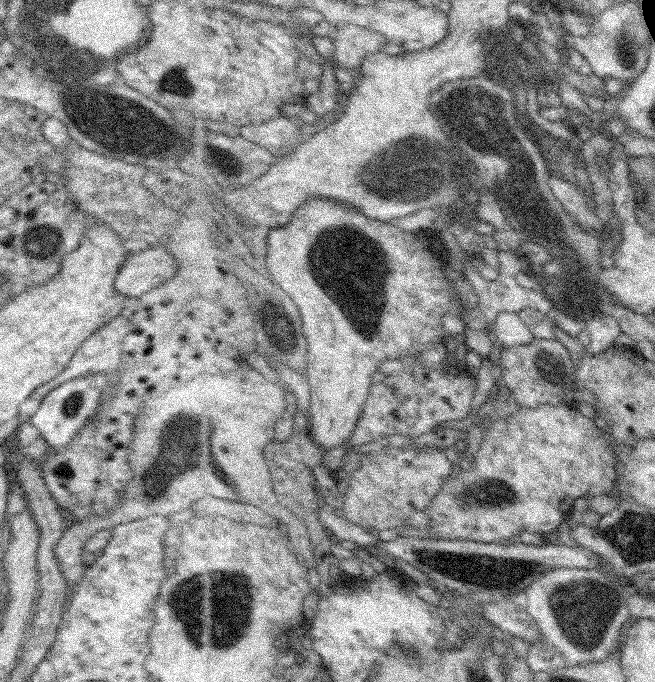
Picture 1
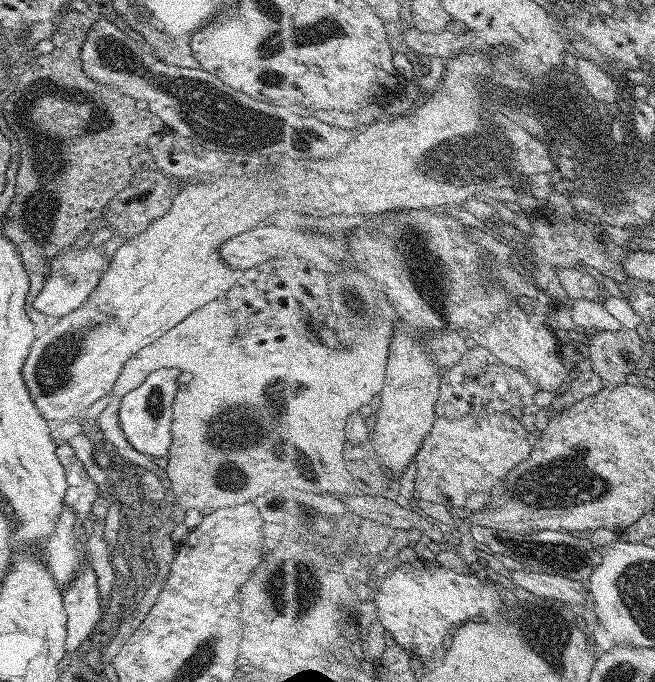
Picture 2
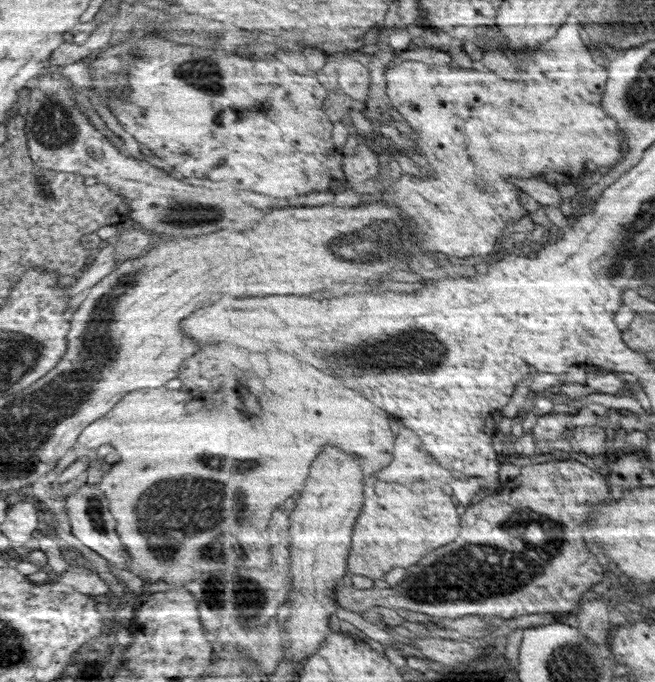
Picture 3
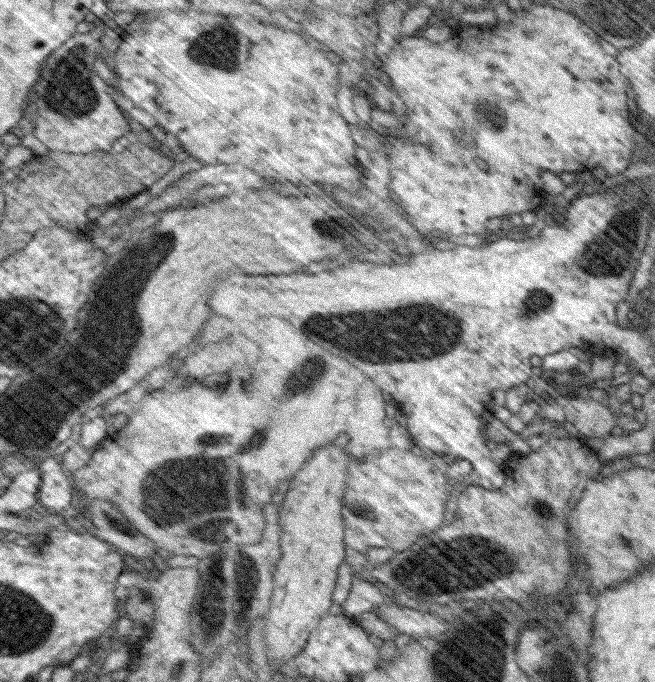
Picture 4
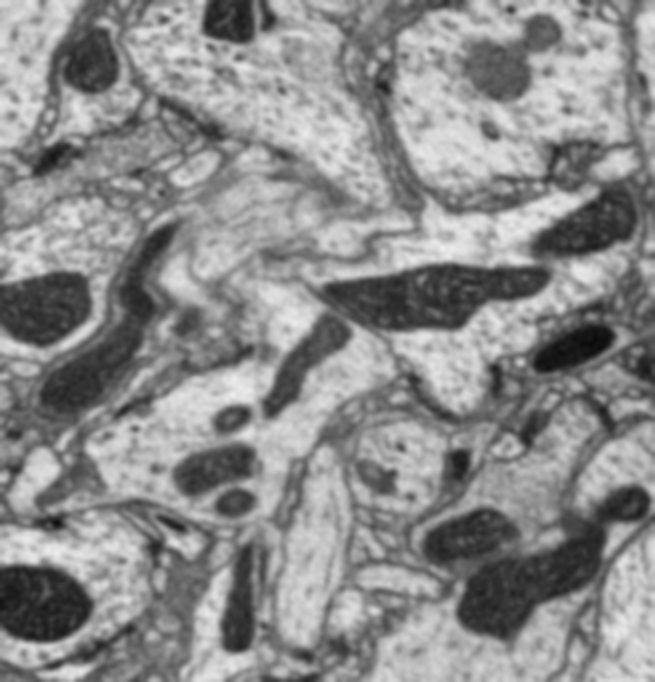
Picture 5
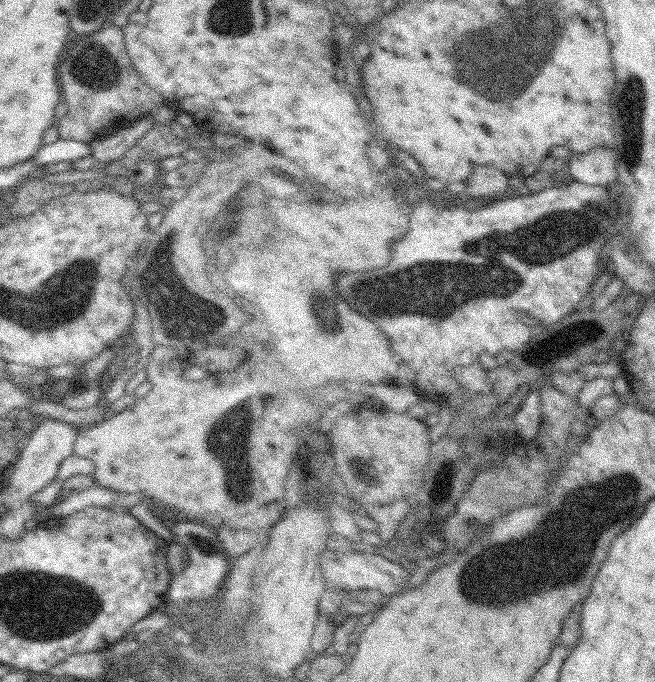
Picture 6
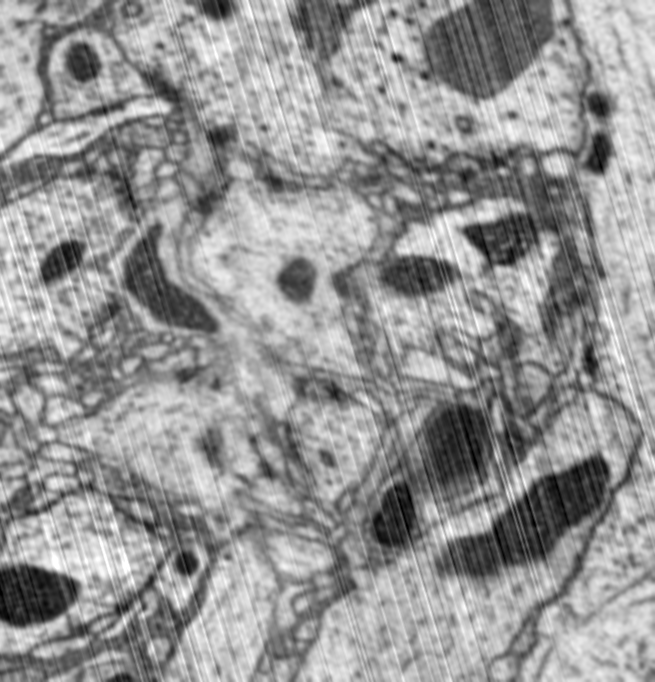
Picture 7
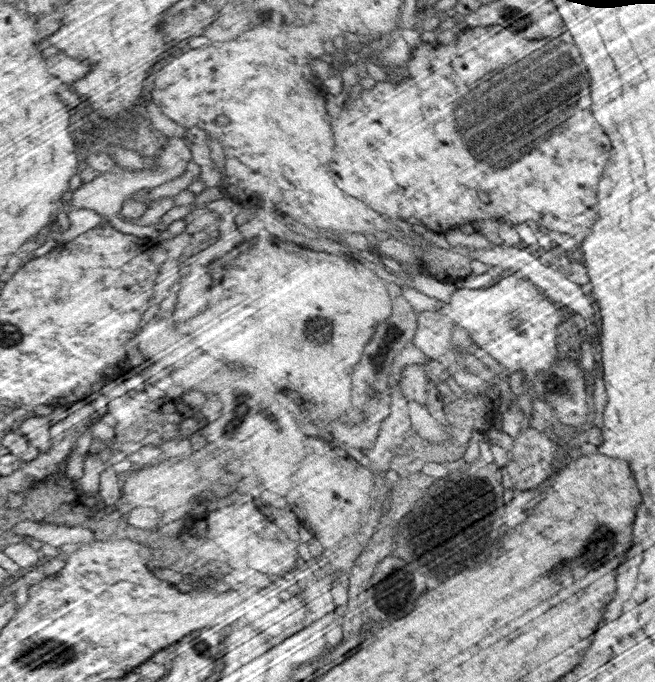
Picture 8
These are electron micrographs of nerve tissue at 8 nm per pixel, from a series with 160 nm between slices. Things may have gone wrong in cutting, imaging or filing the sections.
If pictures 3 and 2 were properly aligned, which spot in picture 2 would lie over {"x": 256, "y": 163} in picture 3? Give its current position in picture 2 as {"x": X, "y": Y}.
{"x": 316, "y": 80}

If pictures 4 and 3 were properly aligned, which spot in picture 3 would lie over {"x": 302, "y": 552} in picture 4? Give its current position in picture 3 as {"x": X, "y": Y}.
{"x": 299, "y": 570}

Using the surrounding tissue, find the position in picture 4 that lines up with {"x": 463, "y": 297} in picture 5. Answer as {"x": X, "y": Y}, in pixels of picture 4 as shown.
{"x": 443, "y": 327}

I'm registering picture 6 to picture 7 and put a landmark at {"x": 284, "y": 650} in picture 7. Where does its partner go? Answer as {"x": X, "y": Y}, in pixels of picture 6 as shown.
{"x": 312, "y": 657}

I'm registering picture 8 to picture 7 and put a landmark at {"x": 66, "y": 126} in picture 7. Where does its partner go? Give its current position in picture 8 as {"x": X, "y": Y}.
{"x": 94, "y": 187}

